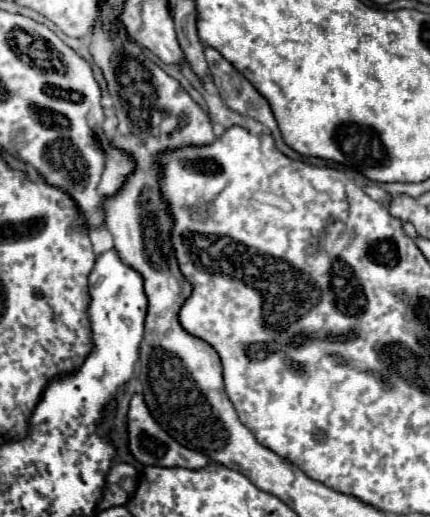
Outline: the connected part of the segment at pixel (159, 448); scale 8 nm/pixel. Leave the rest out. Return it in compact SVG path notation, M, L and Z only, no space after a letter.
M133 396L127 412L127 434L129 434L129 450L135 460L139 460L145 466L163 466L163 468L189 468L189 470L199 470L207 466L207 456L197 454L193 450L187 450L185 446L177 444L151 416L149 410L145 408L143 396Z

